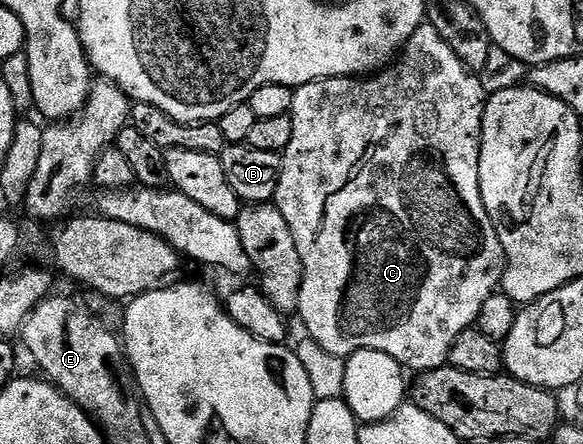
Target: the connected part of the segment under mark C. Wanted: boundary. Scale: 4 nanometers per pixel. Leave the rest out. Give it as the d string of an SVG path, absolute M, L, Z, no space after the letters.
M424 24L409 36L398 57L374 76L322 78L295 90L290 112L293 140L289 140L289 148L282 152L283 167L273 201L281 216L285 216L285 224L289 224L293 240L297 240L297 252L301 252L303 283L298 317L303 317L306 333L325 352L346 359L361 349L376 349L391 356L408 371L436 370L448 365L447 357L449 348L453 348L453 340L478 323L485 300L500 289L503 273L507 271L507 257L493 228L493 220L489 220L489 212L485 212L479 187L479 145L483 139L485 105L483 82L479 78L482 77L478 73L467 70L465 64L457 60L457 52L441 40L441 32L437 32L437 28Z

